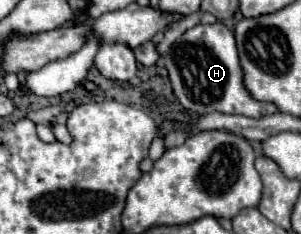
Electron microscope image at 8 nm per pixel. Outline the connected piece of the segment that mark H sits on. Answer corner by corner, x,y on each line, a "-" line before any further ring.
197,24
187,30
165,54
165,68
169,72
171,90
177,96
179,104
197,114
243,114
249,118
261,118
267,114
275,114
277,108
271,102
255,100
243,88
243,72
239,68
239,56
235,48
233,32
223,24

